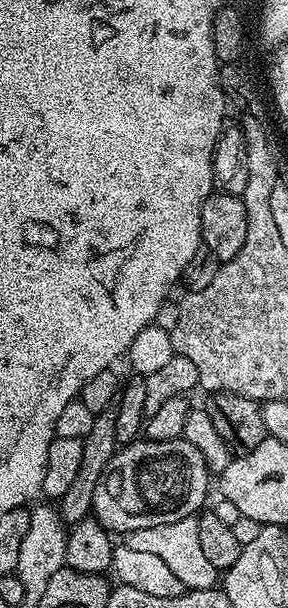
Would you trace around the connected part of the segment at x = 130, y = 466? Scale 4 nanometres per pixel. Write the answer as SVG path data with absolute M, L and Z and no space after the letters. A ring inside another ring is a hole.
M140 437L134 443L122 444L107 463L93 493L93 517L106 531L112 533L126 533L181 521L185 517L195 515L204 506L202 503L207 499L207 478L209 472L205 459L201 457L201 453L197 453L197 449L193 449L193 445L189 445L187 439L180 437L169 441L153 441Z

